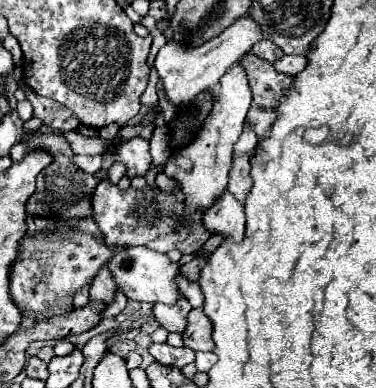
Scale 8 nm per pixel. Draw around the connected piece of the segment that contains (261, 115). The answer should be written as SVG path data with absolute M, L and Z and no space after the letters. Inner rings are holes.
M254 53L244 55L240 65L244 67L248 75L248 85L254 93L246 121L258 135L260 143L270 135L272 123L278 117L278 105L284 99L284 91L294 83L294 77L278 73L272 63Z

